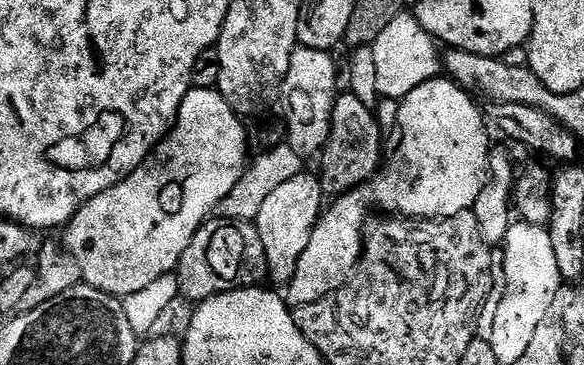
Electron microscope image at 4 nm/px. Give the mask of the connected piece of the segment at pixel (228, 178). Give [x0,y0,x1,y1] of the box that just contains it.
[65,89,249,297]

